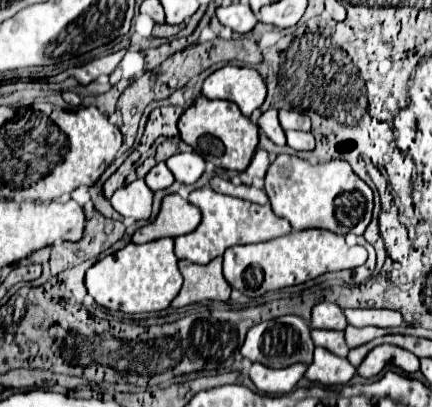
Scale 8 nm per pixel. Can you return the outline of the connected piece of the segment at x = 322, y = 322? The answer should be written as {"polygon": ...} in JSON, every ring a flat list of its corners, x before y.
{"polygon":[[318,303,312,309,312,329,344,329,346,317,336,303]]}

